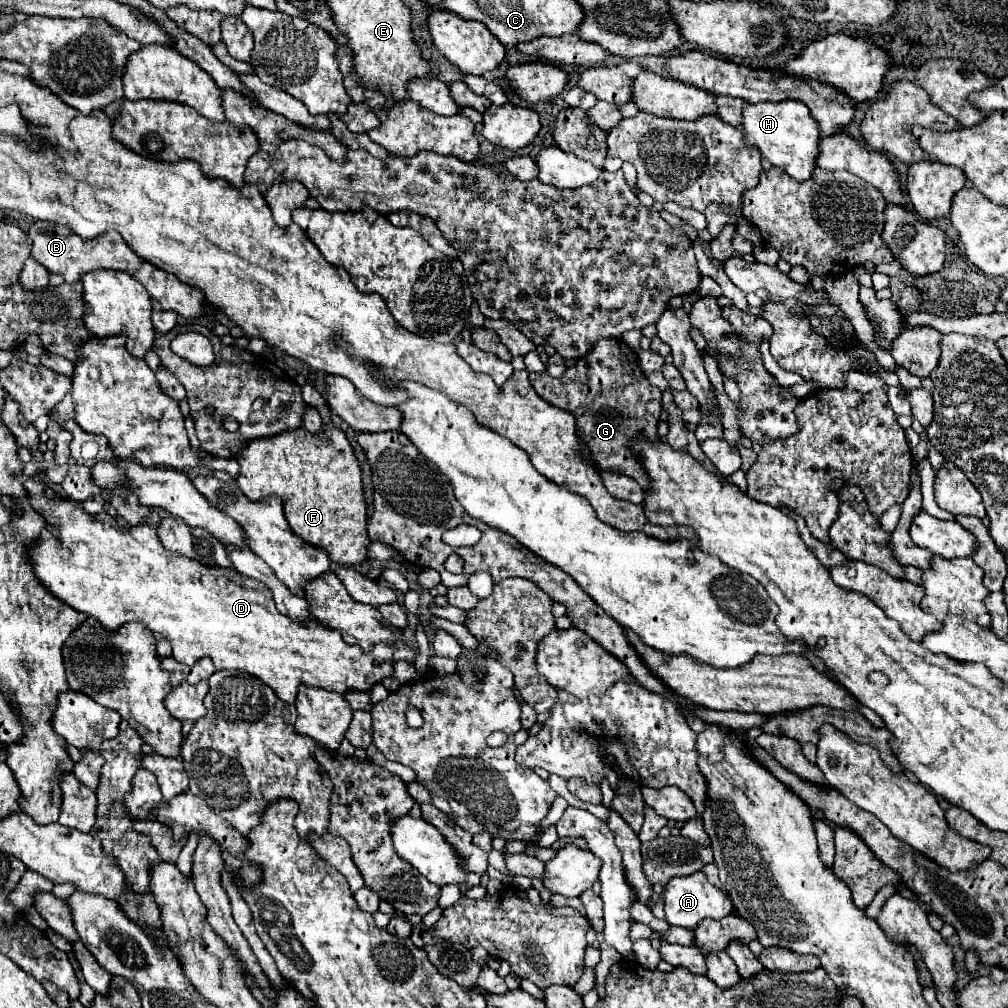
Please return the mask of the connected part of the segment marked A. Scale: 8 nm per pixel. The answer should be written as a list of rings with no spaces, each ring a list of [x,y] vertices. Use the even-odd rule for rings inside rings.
[[[703,872],[673,878],[665,886],[665,920],[671,926],[681,926],[681,928],[695,930],[701,920],[705,920],[705,918],[721,920],[721,918],[729,916],[731,912],[733,912],[733,906],[731,906],[731,900],[727,898],[727,894],[723,894],[721,888],[709,884],[707,876]]]

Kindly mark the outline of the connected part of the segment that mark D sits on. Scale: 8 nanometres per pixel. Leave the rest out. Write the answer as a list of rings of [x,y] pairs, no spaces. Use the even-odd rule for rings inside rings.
[[[35,478],[26,479],[24,486],[34,498],[31,505],[36,511],[43,513],[48,509],[60,518],[71,515],[71,518],[57,522],[59,526],[57,542],[53,534],[43,530],[41,540],[29,548],[31,564],[37,578],[57,598],[73,606],[77,612],[97,618],[107,630],[117,630],[123,622],[129,620],[141,620],[151,632],[161,634],[165,640],[169,640],[173,648],[173,658],[177,662],[193,666],[197,660],[207,656],[215,662],[217,670],[219,668],[241,670],[259,678],[287,704],[295,702],[299,684],[323,688],[343,696],[351,690],[369,692],[375,684],[381,684],[383,678],[393,676],[395,646],[375,644],[367,652],[361,646],[347,644],[341,638],[341,634],[331,628],[319,624],[303,626],[275,608],[271,590],[267,590],[263,582],[251,582],[251,578],[243,578],[241,574],[235,574],[235,570],[231,568],[217,568],[217,566],[209,568],[191,558],[183,558],[181,554],[163,550],[157,530],[153,526],[141,524],[123,530],[117,528],[113,518],[107,514],[91,516],[77,503],[57,500],[56,495],[50,493],[46,485]],[[43,493],[48,498],[46,508],[42,506],[42,501],[36,499]]]

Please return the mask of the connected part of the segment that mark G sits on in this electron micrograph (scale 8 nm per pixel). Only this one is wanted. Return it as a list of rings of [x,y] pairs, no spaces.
[[[601,338],[593,346],[593,350],[587,356],[579,358],[575,366],[567,368],[561,378],[553,378],[547,372],[541,372],[541,374],[529,372],[529,380],[531,380],[531,384],[535,384],[535,392],[543,400],[547,400],[549,404],[555,404],[557,408],[571,412],[577,418],[579,438],[587,446],[585,458],[593,466],[597,466],[601,472],[609,470],[609,472],[625,474],[625,476],[633,478],[643,490],[647,490],[647,474],[643,474],[643,466],[639,466],[639,460],[631,454],[629,442],[637,432],[645,432],[651,440],[657,440],[655,422],[659,422],[659,416],[661,416],[661,392],[659,392],[659,388],[655,388],[647,382],[643,370],[639,370],[637,354],[623,340]]]

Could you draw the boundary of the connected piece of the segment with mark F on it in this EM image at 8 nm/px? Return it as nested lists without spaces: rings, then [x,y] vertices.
[[[323,424],[321,434],[311,434],[303,426],[297,430],[287,430],[283,434],[275,434],[271,438],[259,438],[247,442],[237,456],[239,462],[239,476],[237,484],[243,494],[251,500],[263,500],[271,494],[277,494],[283,500],[285,518],[291,530],[301,536],[305,542],[323,548],[329,552],[331,562],[341,566],[355,566],[365,562],[367,556],[367,502],[363,496],[363,482],[361,482],[361,466],[357,462],[355,450],[347,436],[343,434],[337,424]]]

